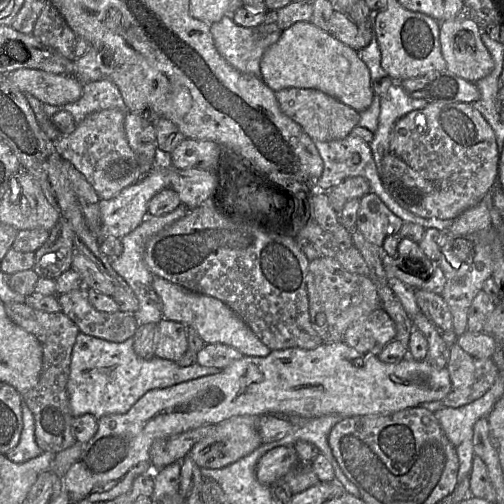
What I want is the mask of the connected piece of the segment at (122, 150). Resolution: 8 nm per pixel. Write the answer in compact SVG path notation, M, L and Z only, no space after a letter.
M105 109L89 114L75 130L55 141L60 156L70 162L92 185L101 199L111 199L123 189L137 183L156 162L140 158L127 140L124 119L127 111Z

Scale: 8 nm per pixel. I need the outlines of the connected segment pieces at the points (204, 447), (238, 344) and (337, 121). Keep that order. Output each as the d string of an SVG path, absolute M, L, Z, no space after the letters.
M236 416L215 424L215 429L197 442L188 456L200 467L220 469L250 454L262 443L258 432L259 416Z
M154 276L153 288L162 302L162 317L193 327L206 344L223 343L245 356L265 357L271 352L248 325L222 301L192 292L158 276Z
M286 88L275 92L281 111L296 122L313 141L332 141L347 137L360 120L360 113L316 89Z

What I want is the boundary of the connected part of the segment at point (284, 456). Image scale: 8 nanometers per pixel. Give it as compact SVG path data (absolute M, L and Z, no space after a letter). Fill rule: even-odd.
M278 446L266 452L256 466L256 478L264 486L270 487L284 477L299 462L293 446Z

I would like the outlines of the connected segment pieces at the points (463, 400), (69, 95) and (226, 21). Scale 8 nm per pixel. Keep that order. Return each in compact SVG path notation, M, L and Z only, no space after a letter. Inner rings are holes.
M457 343L449 348L447 369L451 390L442 402L451 408L458 408L484 396L499 375L492 358L473 357Z
M17 69L7 75L10 82L25 95L55 106L77 101L83 83L71 75L53 74L38 69Z
M230 14L211 24L210 30L219 54L237 70L254 76L260 76L261 58L281 34L264 35L255 28L239 26Z

